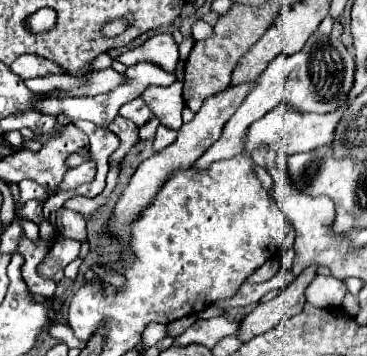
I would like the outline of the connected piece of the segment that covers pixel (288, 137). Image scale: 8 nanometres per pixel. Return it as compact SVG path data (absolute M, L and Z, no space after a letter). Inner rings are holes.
M287 102L279 104L267 116L263 116L261 120L251 124L251 128L247 130L247 136L245 136L245 152L253 152L255 148L267 146L267 148L277 148L277 152L283 152L285 156L289 156L289 154L309 152L309 150L327 146L333 140L333 130L335 130L343 110L345 110L345 106L341 106L337 112L319 116L319 114L299 114Z

